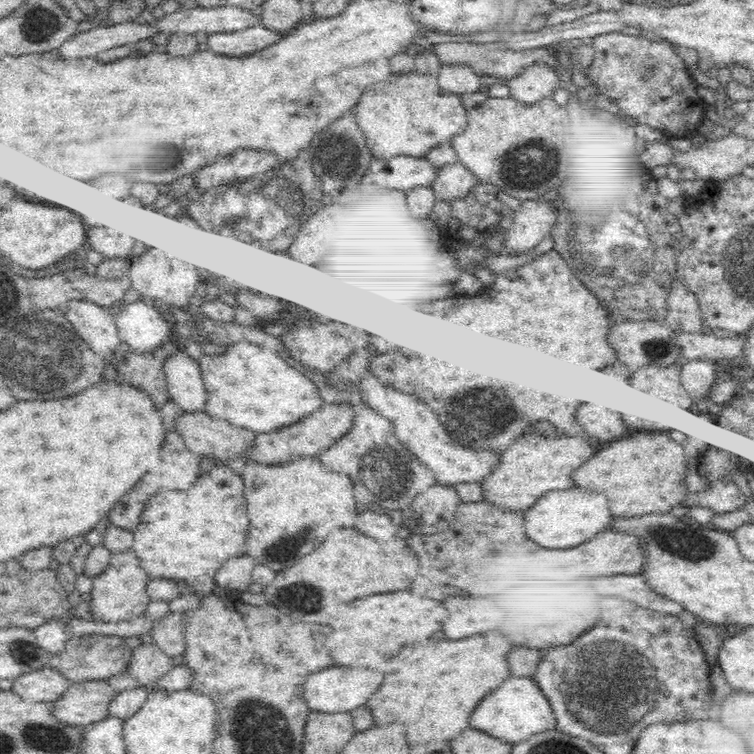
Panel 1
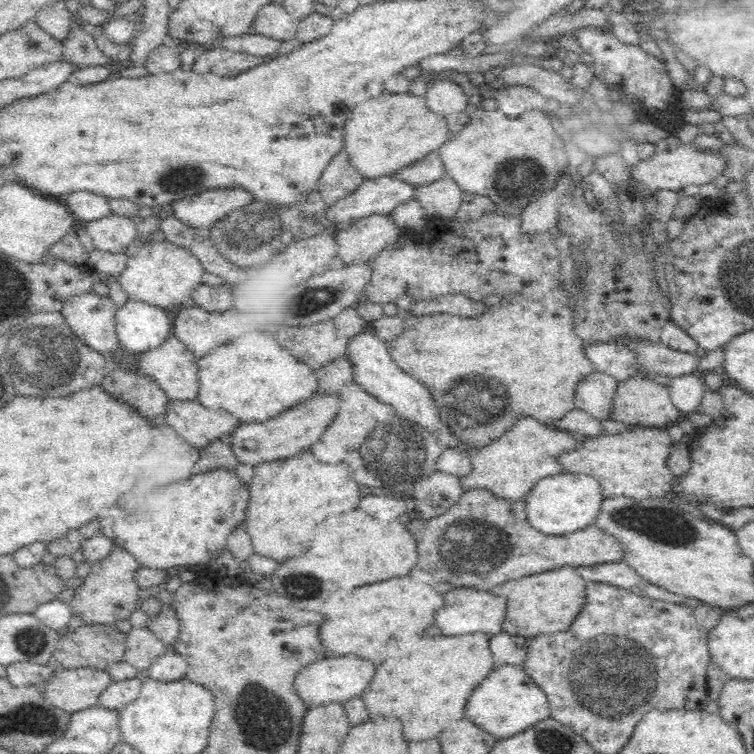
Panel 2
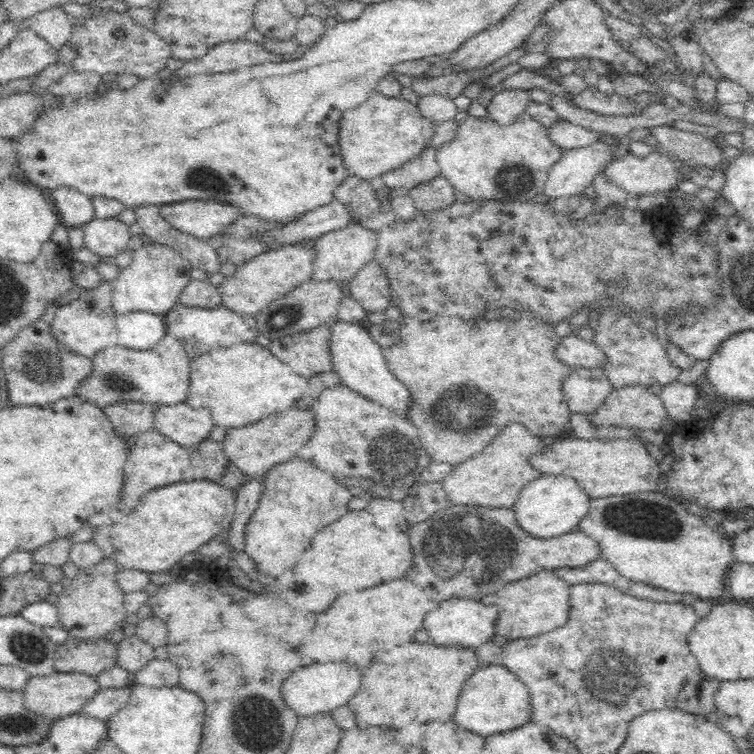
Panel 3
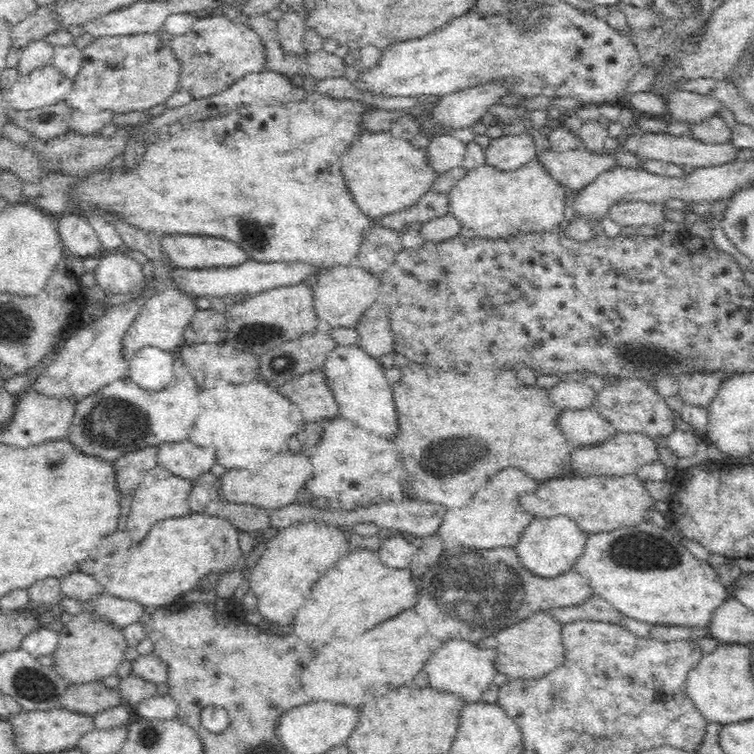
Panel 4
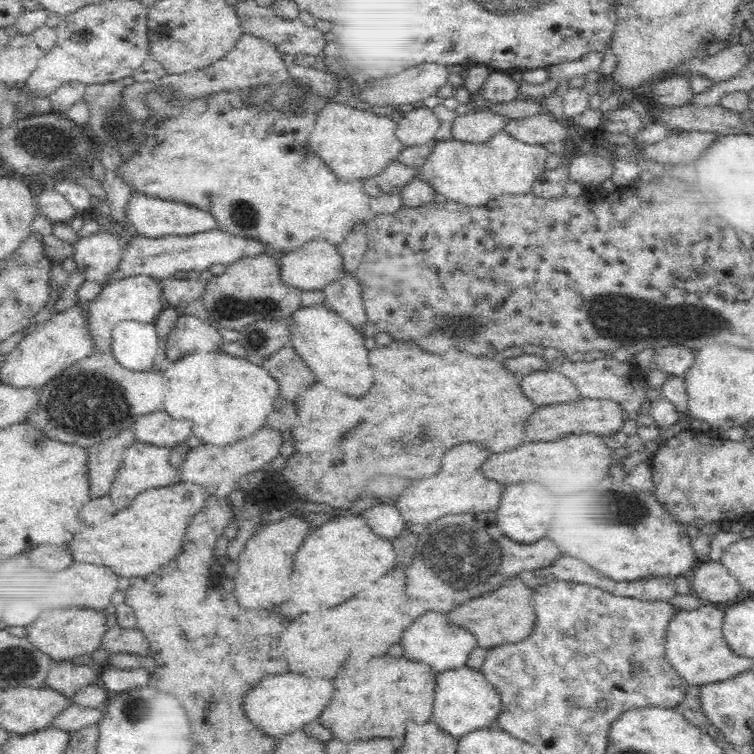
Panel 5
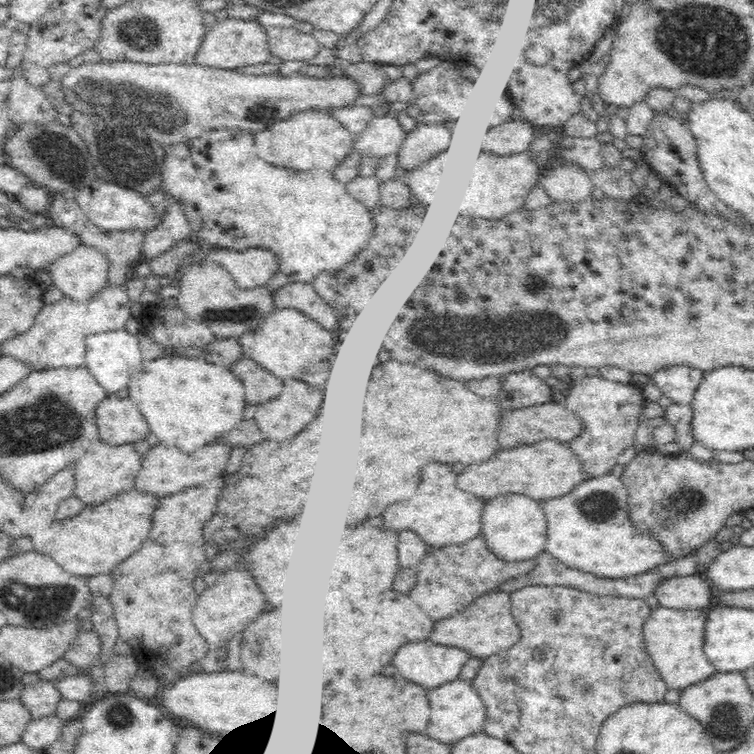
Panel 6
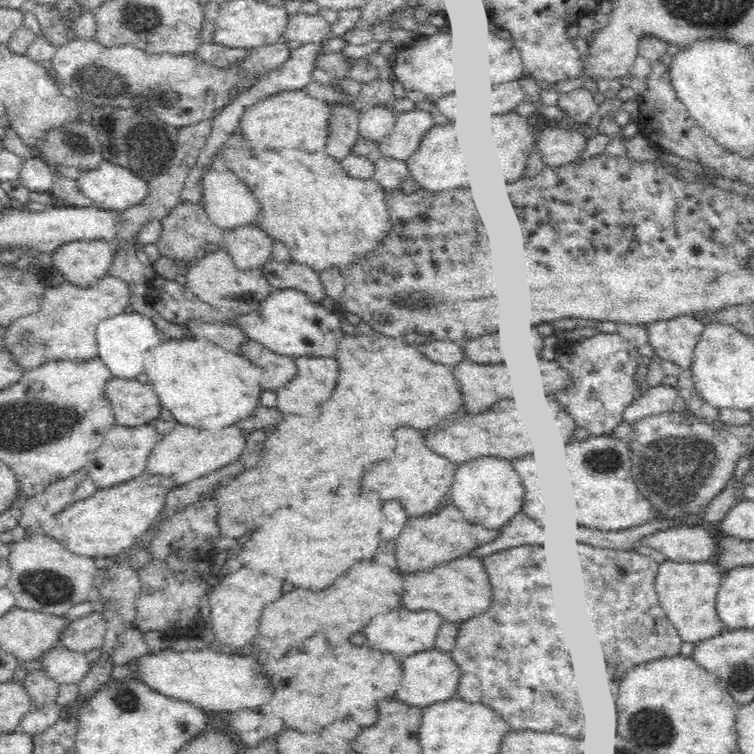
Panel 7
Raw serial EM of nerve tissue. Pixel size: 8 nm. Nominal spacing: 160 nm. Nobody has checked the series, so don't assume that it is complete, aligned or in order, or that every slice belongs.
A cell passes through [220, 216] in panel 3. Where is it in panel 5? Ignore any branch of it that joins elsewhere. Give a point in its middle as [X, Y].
[154, 218]

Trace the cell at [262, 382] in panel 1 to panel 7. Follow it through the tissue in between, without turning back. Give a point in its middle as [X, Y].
[204, 385]

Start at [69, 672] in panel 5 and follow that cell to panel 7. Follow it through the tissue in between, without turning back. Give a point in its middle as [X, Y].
[42, 688]

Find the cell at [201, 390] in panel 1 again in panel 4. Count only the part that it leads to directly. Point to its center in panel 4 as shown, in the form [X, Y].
[123, 417]

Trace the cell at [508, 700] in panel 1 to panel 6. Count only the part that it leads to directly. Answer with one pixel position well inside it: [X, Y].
[456, 711]

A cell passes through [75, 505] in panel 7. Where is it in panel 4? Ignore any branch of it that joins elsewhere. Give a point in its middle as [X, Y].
[177, 553]

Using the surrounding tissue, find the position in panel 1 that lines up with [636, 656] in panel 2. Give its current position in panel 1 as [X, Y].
[631, 669]

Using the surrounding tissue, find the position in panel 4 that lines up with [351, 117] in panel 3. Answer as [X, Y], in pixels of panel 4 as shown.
[370, 152]

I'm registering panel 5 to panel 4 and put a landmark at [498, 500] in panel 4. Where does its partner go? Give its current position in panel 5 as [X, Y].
[485, 463]

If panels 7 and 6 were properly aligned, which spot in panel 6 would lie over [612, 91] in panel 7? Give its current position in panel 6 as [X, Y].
[609, 136]

